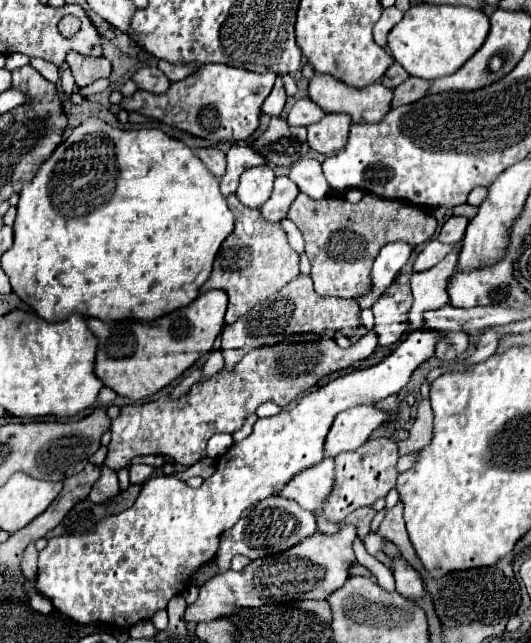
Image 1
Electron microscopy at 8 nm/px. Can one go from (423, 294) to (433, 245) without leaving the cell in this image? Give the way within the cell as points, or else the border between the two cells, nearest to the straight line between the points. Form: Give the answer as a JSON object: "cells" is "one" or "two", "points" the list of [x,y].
{"cells":"two","points":[[413,273],[433,268],[451,253],[455,245]]}

